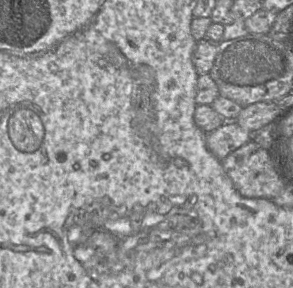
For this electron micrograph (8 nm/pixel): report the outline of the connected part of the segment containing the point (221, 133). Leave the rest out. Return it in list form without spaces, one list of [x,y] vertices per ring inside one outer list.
[[[225,121],[219,128],[206,133],[207,148],[220,161],[248,141],[250,132],[240,127],[236,121]]]

